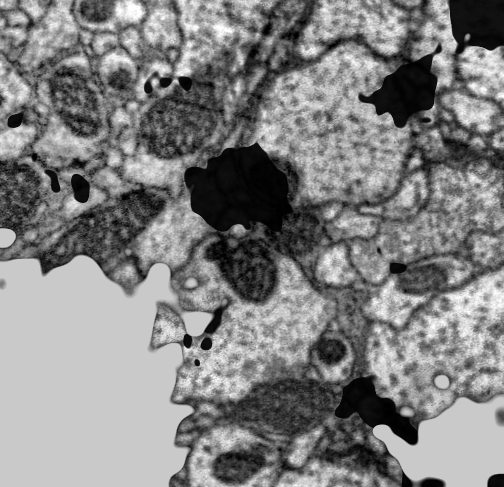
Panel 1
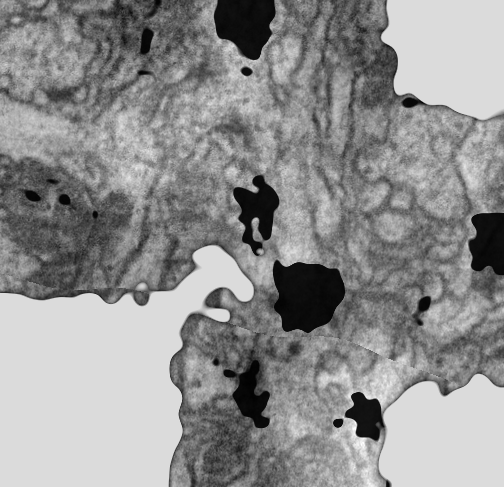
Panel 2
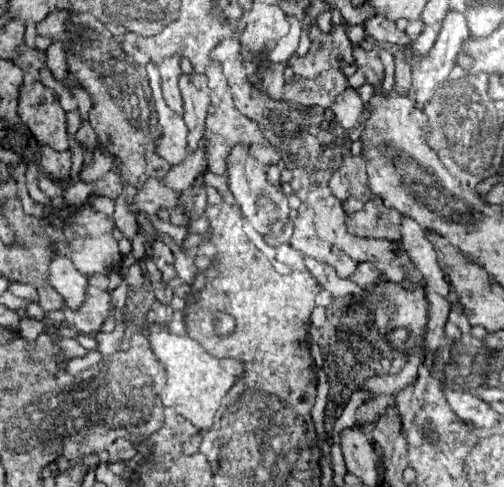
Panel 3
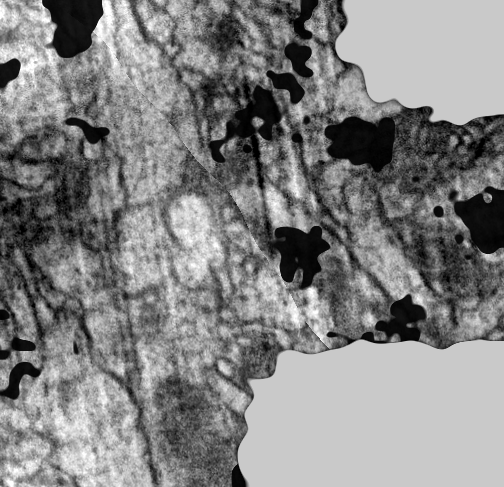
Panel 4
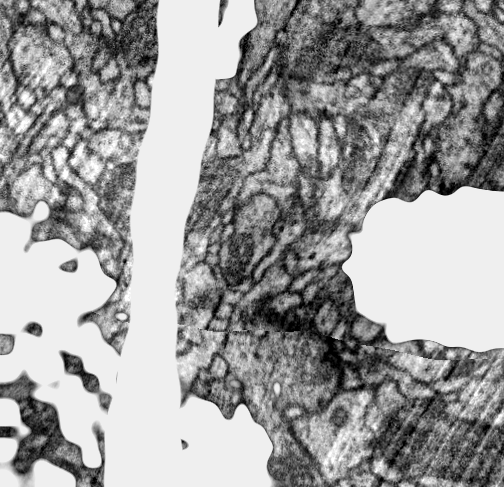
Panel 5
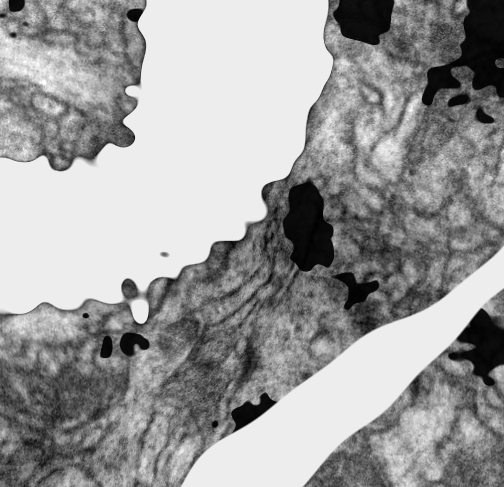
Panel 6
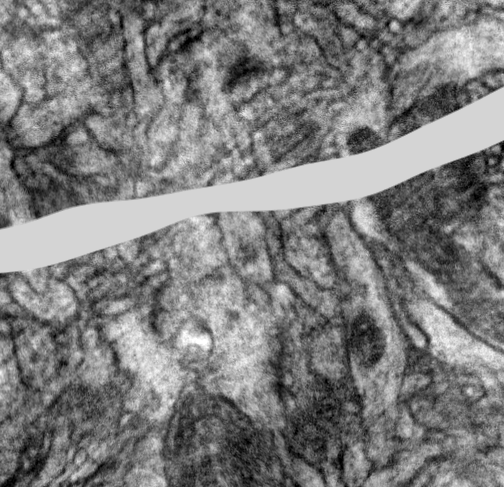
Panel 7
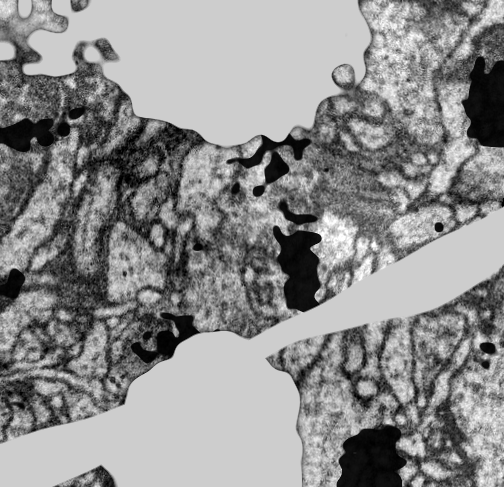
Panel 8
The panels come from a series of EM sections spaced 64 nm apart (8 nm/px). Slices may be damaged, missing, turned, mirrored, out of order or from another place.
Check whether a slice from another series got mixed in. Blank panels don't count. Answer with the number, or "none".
1

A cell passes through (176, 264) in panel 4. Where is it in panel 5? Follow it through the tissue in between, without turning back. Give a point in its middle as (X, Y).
(252, 241)

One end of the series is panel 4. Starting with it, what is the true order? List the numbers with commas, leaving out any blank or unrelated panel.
4, 8, 2, 7, 6, 3, 5

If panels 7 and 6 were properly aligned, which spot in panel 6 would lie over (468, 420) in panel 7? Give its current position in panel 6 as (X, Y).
(59, 411)

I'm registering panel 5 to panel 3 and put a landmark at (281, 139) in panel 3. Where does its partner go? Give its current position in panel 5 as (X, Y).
(225, 196)

